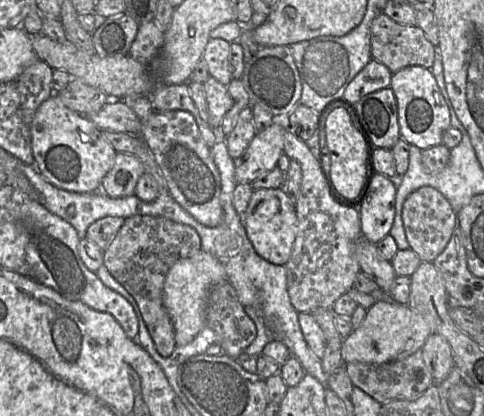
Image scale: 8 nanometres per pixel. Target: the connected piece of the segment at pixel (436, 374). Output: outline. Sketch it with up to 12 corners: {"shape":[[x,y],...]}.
{"shape":[[433,332],[420,352],[435,384],[455,365],[448,341]]}

